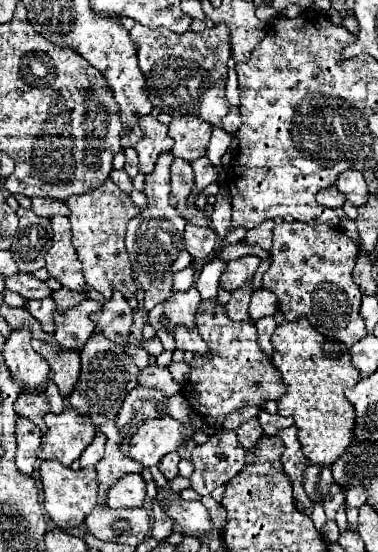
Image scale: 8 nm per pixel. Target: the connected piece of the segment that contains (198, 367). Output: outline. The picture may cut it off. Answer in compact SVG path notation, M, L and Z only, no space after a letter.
M202 300L196 312L196 328L208 344L208 354L196 354L190 362L190 378L184 382L182 394L192 410L206 420L208 426L220 426L224 418L240 406L262 406L268 400L278 400L286 386L276 366L260 350L254 322L236 322L226 316L218 300Z

